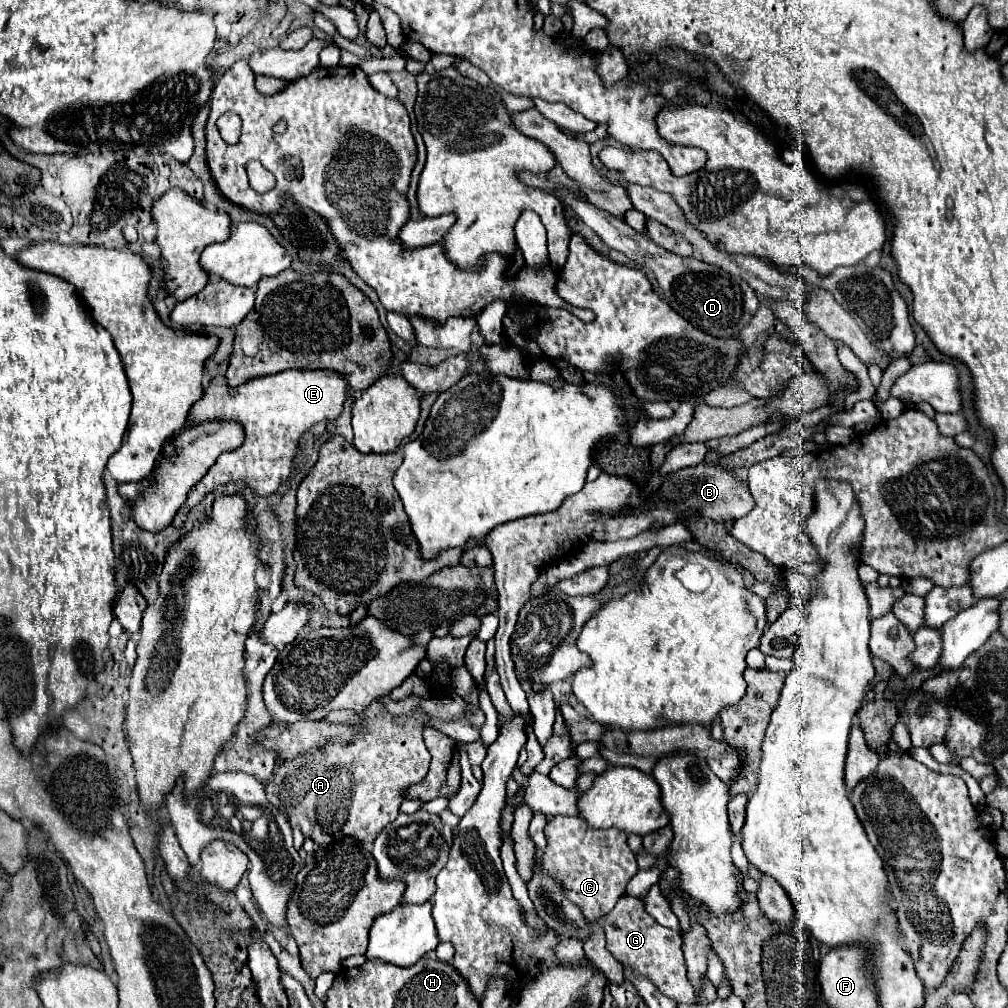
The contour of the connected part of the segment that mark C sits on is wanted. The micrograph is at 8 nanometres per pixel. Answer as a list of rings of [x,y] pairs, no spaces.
[[[558,815],[556,819],[552,817],[548,821],[544,835],[546,835],[546,849],[542,853],[540,869],[544,873],[548,873],[550,877],[556,877],[556,881],[560,881],[560,885],[564,885],[564,891],[568,891],[568,895],[566,895],[568,901],[572,901],[584,913],[584,917],[588,917],[588,921],[600,919],[606,913],[610,913],[610,909],[624,895],[628,881],[638,871],[636,857],[626,843],[626,833],[620,829],[592,829],[586,825],[586,821],[582,817]]]

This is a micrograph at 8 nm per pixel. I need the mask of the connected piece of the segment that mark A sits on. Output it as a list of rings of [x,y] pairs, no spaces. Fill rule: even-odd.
[[[382,699],[372,701],[372,705],[364,709],[360,725],[356,725],[360,731],[356,741],[348,745],[342,741],[328,741],[322,751],[316,749],[316,753],[302,753],[292,761],[284,761],[272,775],[272,781],[266,783],[268,801],[288,817],[292,827],[298,827],[304,837],[310,837],[316,845],[330,845],[344,835],[358,841],[374,841],[384,825],[398,817],[406,791],[420,783],[428,773],[430,753],[422,739],[422,729],[428,719],[430,717],[422,707],[414,707],[406,715],[392,715],[386,711]]]

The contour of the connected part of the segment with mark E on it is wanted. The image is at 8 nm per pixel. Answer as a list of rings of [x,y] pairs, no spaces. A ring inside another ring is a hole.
[[[286,369],[268,377],[256,377],[244,385],[240,385],[238,389],[230,389],[226,385],[226,377],[216,377],[210,387],[204,391],[204,397],[200,401],[194,403],[192,411],[190,411],[190,419],[188,425],[196,425],[196,423],[204,423],[204,421],[212,421],[212,419],[234,419],[240,421],[244,425],[246,431],[246,441],[240,449],[232,451],[232,453],[222,453],[218,457],[218,461],[210,467],[210,471],[200,479],[200,483],[188,493],[186,503],[182,505],[182,509],[178,511],[178,515],[174,517],[174,525],[182,527],[188,511],[198,505],[204,495],[208,491],[214,491],[216,485],[224,485],[224,483],[246,483],[250,485],[258,495],[270,495],[274,491],[278,491],[280,483],[290,481],[292,473],[294,473],[294,455],[298,451],[298,439],[304,431],[308,431],[312,425],[320,423],[320,421],[334,421],[344,407],[344,401],[348,399],[348,381],[344,381],[344,377],[340,377],[340,373],[336,373],[334,369]]]

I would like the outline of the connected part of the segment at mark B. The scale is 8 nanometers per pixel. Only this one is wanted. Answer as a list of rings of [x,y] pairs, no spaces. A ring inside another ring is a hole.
[[[700,461],[696,467],[684,467],[668,473],[664,483],[650,495],[642,497],[642,487],[634,485],[628,477],[614,477],[600,473],[596,481],[590,481],[580,489],[580,493],[566,497],[564,505],[556,513],[538,513],[536,517],[520,517],[520,521],[510,521],[508,525],[496,525],[486,537],[486,547],[494,557],[492,569],[496,571],[496,591],[500,627],[496,633],[496,665],[498,675],[506,693],[506,699],[516,713],[530,713],[526,693],[514,673],[514,661],[510,659],[510,637],[514,633],[514,623],[518,609],[530,599],[530,585],[536,581],[538,573],[548,565],[560,561],[568,553],[576,551],[582,539],[596,541],[618,541],[636,537],[656,525],[674,525],[688,517],[708,517],[718,523],[730,523],[754,509],[754,497],[748,489],[746,469],[724,469],[718,463],[708,465]],[[534,561],[534,565],[532,565]]]

